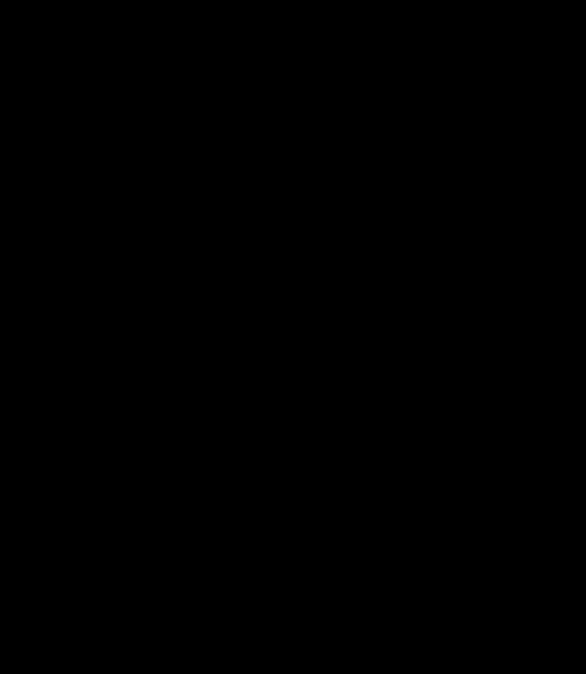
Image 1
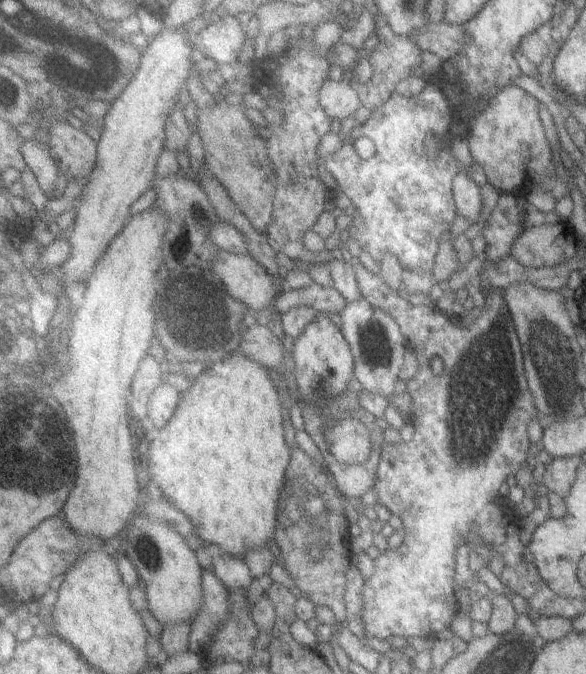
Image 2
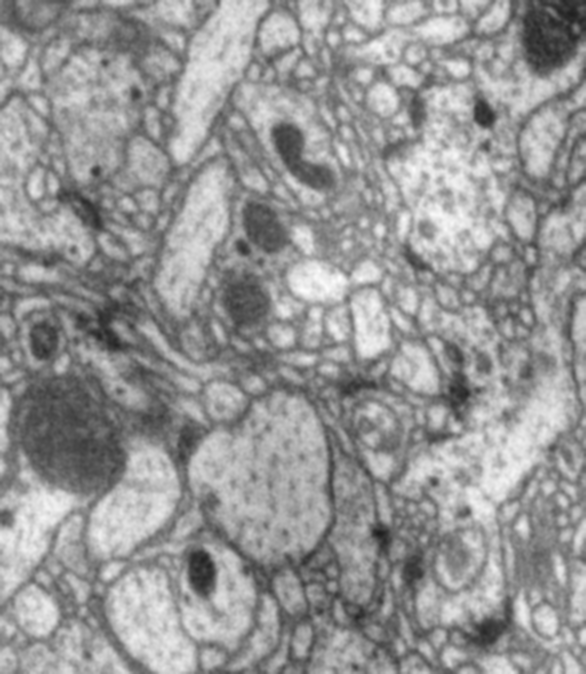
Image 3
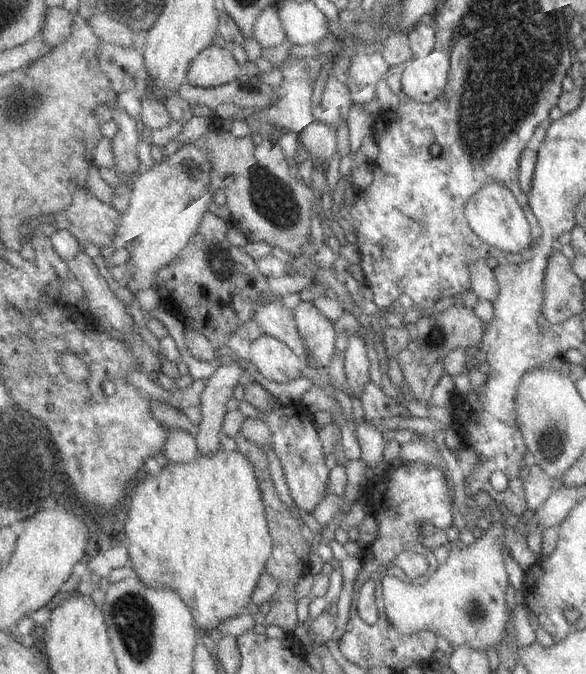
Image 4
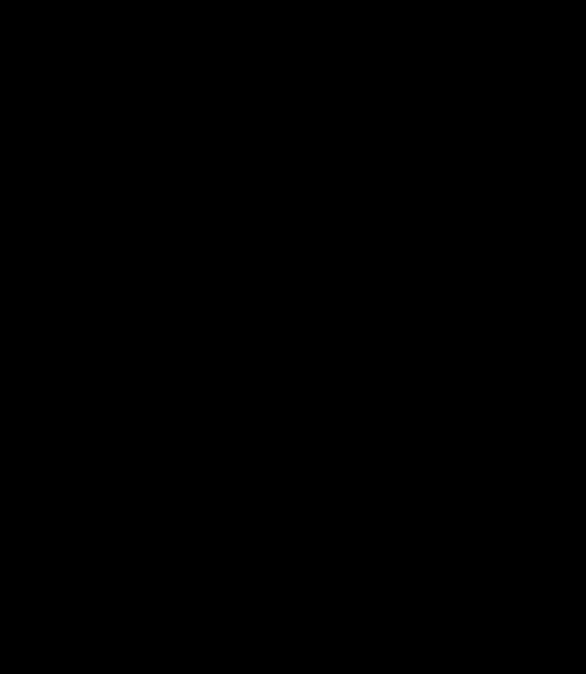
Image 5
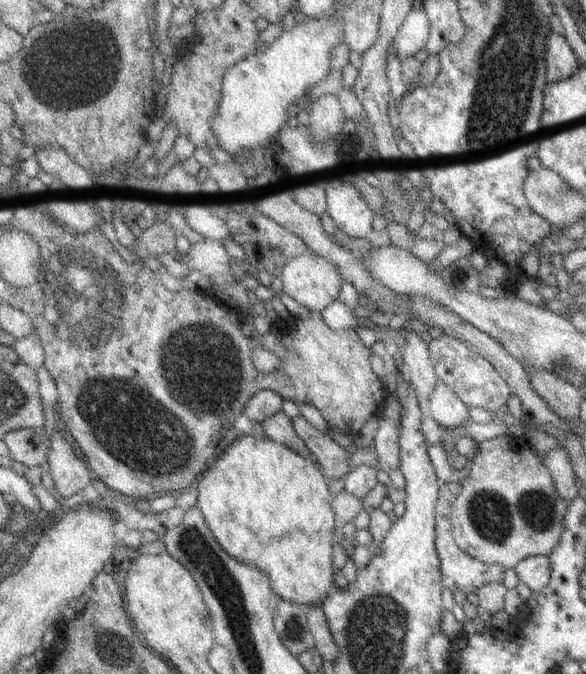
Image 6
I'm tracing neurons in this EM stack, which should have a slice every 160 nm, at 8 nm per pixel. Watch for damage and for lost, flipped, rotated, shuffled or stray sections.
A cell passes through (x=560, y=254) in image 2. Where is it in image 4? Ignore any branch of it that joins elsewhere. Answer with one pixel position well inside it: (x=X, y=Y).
(x=564, y=297)

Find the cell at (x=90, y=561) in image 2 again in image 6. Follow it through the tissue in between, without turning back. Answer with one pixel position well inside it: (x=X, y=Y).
(x=163, y=598)

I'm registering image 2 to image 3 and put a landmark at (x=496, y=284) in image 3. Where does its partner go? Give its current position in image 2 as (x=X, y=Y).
(x=453, y=289)

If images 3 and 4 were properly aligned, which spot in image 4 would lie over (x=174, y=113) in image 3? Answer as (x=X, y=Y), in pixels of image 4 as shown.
(x=94, y=149)

